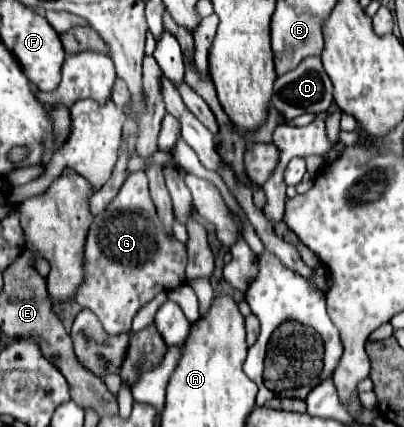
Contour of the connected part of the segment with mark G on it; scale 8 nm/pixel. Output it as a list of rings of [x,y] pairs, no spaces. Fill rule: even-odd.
[[[145,172],[131,174],[107,210],[93,218],[85,258],[87,278],[75,294],[75,302],[91,310],[111,336],[129,332],[131,320],[143,304],[151,302],[159,292],[175,290],[185,282],[185,246],[165,234],[149,196]]]

